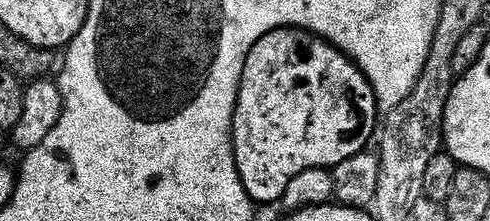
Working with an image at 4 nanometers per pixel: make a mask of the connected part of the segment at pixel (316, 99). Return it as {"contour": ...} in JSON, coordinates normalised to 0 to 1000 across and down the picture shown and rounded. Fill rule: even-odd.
{"contour":[[[569,118],[567,131],[537,154],[514,204],[510,235],[502,235],[502,271],[494,290],[494,344],[486,380],[482,484],[473,511],[473,701],[478,706],[478,742],[486,760],[486,796],[494,814],[494,851],[502,851],[502,869],[514,891],[516,919],[569,919],[576,869],[584,869],[584,828],[606,778],[618,778],[624,760],[649,760],[651,751],[663,760],[688,751],[698,724],[706,724],[706,706],[722,706],[735,679],[745,674],[753,656],[751,620],[757,606],[761,620],[769,570],[771,484],[757,380],[747,362],[747,344],[735,312],[696,226],[676,208],[663,172],[635,154],[629,136],[614,136],[592,118]]]}

